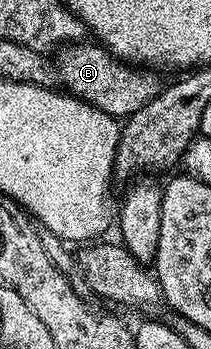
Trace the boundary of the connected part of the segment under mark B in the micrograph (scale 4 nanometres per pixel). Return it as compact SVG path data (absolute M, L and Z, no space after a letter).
M88 42L69 43L59 48L54 55L59 86L73 99L80 99L94 109L114 116L117 121L124 121L158 97L162 90L162 82L156 76L159 74L129 65L117 59L103 46Z

